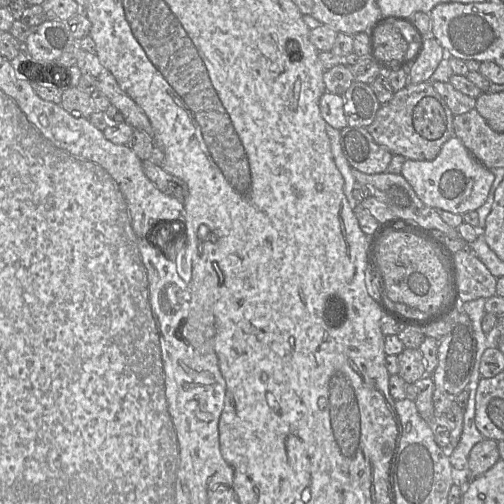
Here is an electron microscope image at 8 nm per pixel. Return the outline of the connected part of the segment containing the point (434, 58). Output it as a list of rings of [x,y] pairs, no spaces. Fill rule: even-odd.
[[[431,35],[423,37],[423,50],[418,60],[410,67],[404,68],[410,84],[429,81],[430,77],[445,57],[445,49]]]

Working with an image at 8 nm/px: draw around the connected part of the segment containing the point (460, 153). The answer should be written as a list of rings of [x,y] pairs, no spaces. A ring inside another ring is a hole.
[[[456,136],[446,141],[437,157],[431,161],[406,159],[402,166],[401,175],[425,205],[455,214],[464,214],[468,211],[477,210],[482,206],[495,179],[491,170],[476,160]]]

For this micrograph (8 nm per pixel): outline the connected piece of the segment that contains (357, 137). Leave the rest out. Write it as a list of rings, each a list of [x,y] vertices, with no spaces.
[[[346,126],[340,130],[340,142],[352,168],[366,174],[387,172],[393,154],[377,144],[366,127]]]

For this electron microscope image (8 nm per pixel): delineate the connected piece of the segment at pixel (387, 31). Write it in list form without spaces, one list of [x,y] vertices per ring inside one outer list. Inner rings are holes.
[[[380,20],[369,32],[372,40],[372,53],[369,57],[387,69],[393,69],[407,60],[408,43],[389,20]]]

